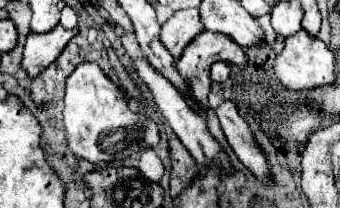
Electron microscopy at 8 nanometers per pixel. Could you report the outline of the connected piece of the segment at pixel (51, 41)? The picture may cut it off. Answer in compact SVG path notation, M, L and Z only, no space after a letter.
M56 25L52 31L46 35L34 35L30 33L24 45L24 55L22 55L22 69L28 73L30 79L34 79L40 71L44 71L56 57L62 53L66 43L78 33L78 29L64 29Z

